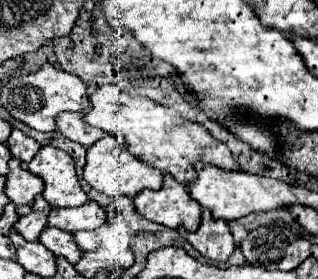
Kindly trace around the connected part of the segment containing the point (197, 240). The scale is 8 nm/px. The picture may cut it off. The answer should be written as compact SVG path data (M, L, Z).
M203 211L203 221L201 221L201 227L195 231L195 233L187 233L183 227L177 229L179 235L183 239L187 239L205 259L211 259L211 261L219 261L219 263L225 263L233 249L235 249L235 243L233 243L233 235L229 231L229 225L227 221L223 219L213 219L213 215L209 211Z

